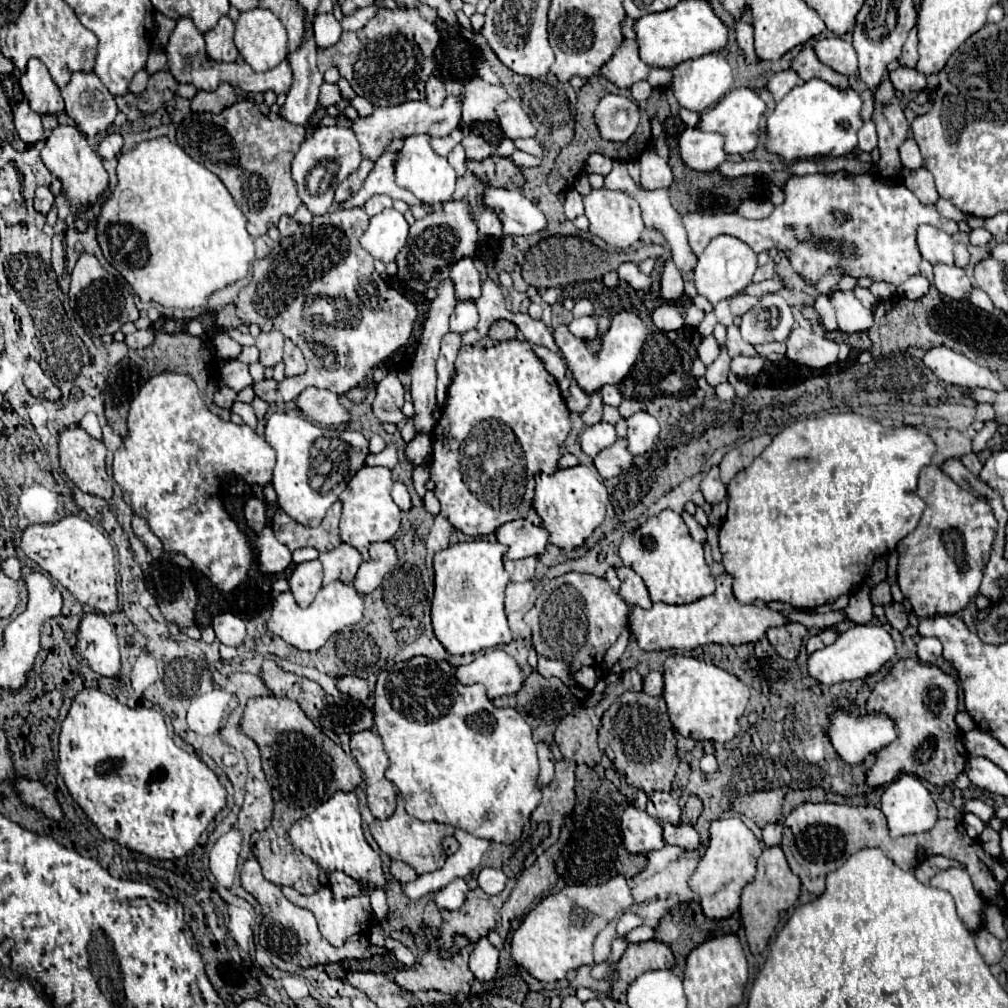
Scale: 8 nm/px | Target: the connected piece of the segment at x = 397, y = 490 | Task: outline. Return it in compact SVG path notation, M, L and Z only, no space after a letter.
M393 483L391 496L401 510L408 511L411 508L410 494L403 483Z

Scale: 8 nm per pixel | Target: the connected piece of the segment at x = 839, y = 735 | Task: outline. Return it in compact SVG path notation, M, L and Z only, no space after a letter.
M839 699L837 701L839 709L831 715L831 727L829 727L829 739L835 747L835 751L847 761L847 763L861 763L869 753L875 753L879 751L881 747L889 745L895 737L897 737L897 731L895 731L895 723L885 717L885 715L869 715L869 713L859 713L859 715L853 715L847 707L849 707L849 701L847 699Z

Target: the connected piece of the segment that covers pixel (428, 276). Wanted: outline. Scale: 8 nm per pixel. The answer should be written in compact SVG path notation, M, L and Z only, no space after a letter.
M447 201L445 205L437 205L433 213L415 221L409 229L409 239L405 247L397 255L399 279L407 283L417 293L425 293L431 287L437 287L441 281L449 277L449 269L453 267L453 259L459 261L465 255L473 255L477 251L477 223L469 213L469 205L463 201Z

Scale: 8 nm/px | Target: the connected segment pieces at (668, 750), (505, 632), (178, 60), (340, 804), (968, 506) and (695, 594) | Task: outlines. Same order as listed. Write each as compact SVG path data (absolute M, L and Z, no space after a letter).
M647 693L621 695L603 715L599 725L599 747L613 761L619 775L633 787L651 791L669 791L679 763L673 725L667 715L663 697L649 697Z
M465 541L449 545L433 555L435 597L431 601L433 629L449 655L475 653L511 641L507 617L503 611L505 585L509 575L503 569L505 545L499 541Z
M179 19L175 31L169 37L167 43L167 67L173 73L173 77L179 83L191 83L197 89L203 91L213 91L217 89L219 83L227 81L233 87L239 87L243 91L251 91L251 93L265 93L265 91L275 91L279 93L287 93L291 83L293 83L293 73L291 73L291 65L289 61L281 61L275 69L265 71L265 73L255 73L247 63L219 63L207 57L205 53L205 41L203 41L203 33L199 33L199 29L193 25L193 21L189 19Z
M337 791L331 799L321 803L311 815L293 823L289 837L293 845L307 857L311 857L327 875L333 871L343 871L353 879L367 881L373 887L387 887L387 877L383 871L383 863L379 853L371 849L365 841L361 827L361 813L357 805L357 797L353 791Z
M933 465L921 469L915 493L925 501L927 509L917 529L897 545L899 587L911 601L917 617L951 615L965 609L979 593L983 569L997 533L997 519L983 499L963 491L949 475Z
M661 511L637 531L627 533L619 553L623 565L631 567L645 581L653 603L685 605L715 591L715 579L703 559L703 545L693 541L685 521L675 511Z

